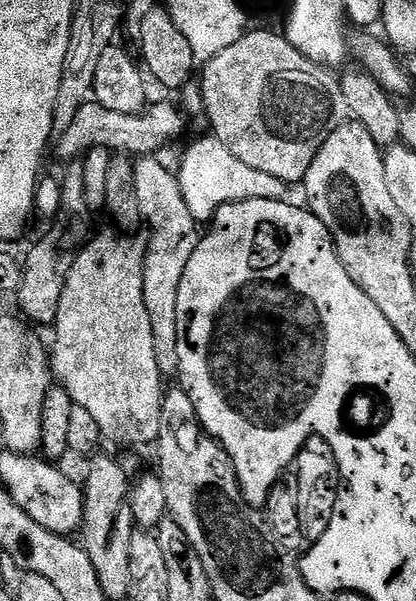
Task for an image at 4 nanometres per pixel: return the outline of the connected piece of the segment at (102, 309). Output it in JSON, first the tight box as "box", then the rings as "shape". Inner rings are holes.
{"box":[50,234,165,444],"shape":[[[114,234],[115,236],[99,236],[95,241],[84,243],[79,249],[79,257],[73,262],[73,270],[69,270],[69,278],[65,278],[65,290],[61,293],[61,306],[57,306],[57,318],[53,325],[55,331],[55,348],[50,349],[51,374],[57,384],[65,389],[76,408],[89,410],[101,434],[115,444],[151,444],[159,438],[161,430],[161,406],[165,391],[165,378],[157,370],[157,354],[153,351],[153,326],[149,322],[149,310],[145,310],[145,286],[143,285],[143,259],[147,253],[147,241],[139,234]]]}

